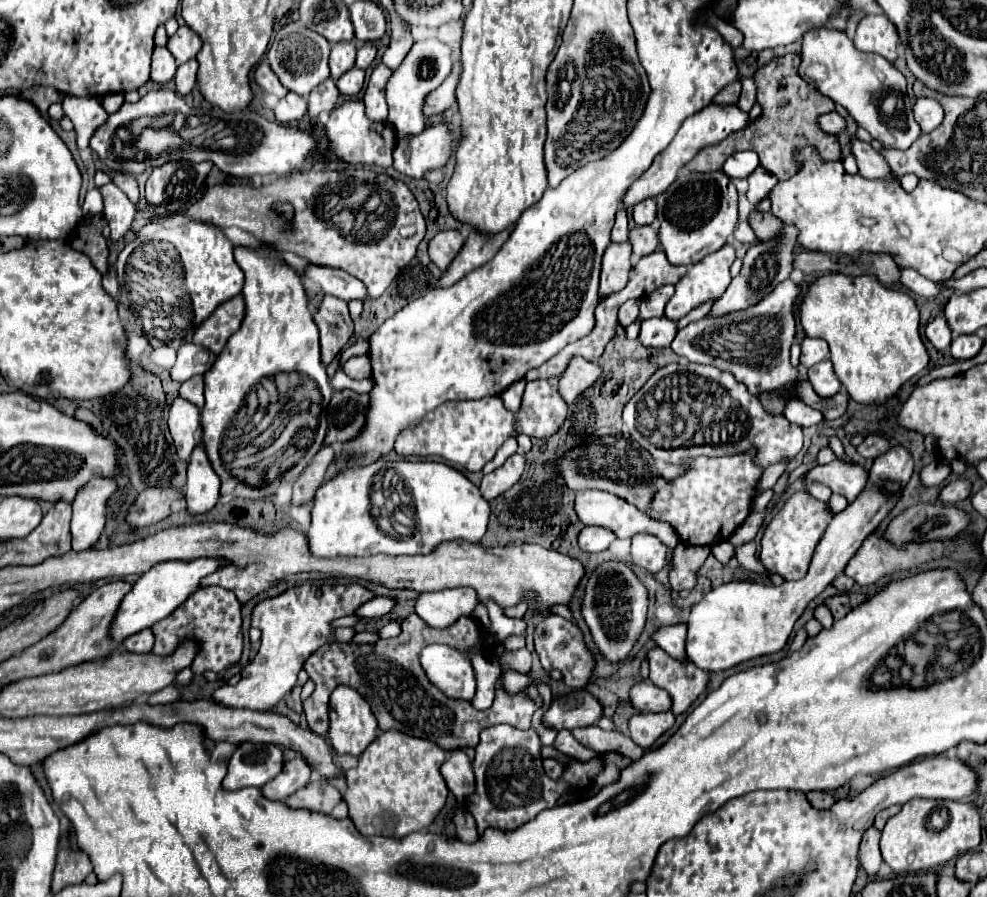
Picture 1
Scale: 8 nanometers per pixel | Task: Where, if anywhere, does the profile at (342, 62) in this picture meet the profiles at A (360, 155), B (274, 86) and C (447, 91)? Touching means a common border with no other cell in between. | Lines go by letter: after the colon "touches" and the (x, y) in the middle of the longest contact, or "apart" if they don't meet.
A: apart
B: apart
C: apart

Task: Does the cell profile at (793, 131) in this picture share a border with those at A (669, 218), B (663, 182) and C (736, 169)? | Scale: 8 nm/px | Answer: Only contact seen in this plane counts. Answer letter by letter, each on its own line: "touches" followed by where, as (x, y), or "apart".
A: touches (701, 172)
B: touches (715, 143)
C: touches (740, 151)

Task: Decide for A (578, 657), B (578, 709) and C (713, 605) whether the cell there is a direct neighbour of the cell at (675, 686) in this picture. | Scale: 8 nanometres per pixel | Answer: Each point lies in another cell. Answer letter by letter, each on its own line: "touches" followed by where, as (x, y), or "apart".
A: apart
B: apart
C: touches (698, 667)

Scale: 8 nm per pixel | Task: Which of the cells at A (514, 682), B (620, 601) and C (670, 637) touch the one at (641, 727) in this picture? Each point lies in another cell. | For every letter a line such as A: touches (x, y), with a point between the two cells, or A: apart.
A: apart
B: apart
C: apart

